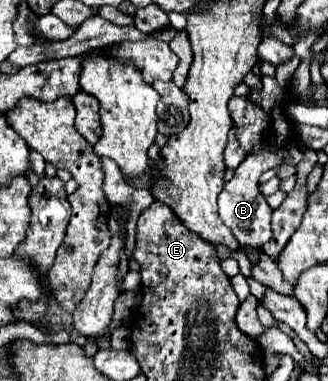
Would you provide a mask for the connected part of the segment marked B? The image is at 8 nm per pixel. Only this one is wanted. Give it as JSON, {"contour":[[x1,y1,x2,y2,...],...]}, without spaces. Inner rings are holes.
{"contour":[[267,146,259,152,249,154,247,160,239,164,235,176,223,186,219,194,219,216,231,228,233,236,239,240,241,246,261,248,265,242,271,240,271,208,267,206,267,200,259,192,259,176,271,168,277,168,281,160,283,152,281,148,275,146]]}

